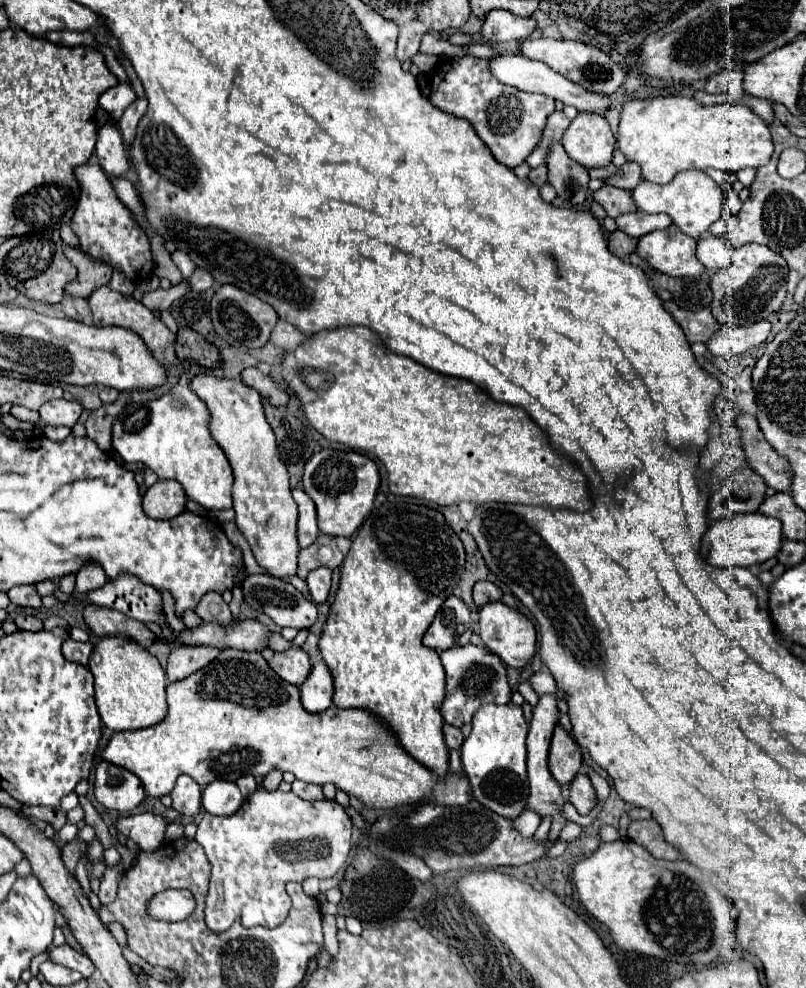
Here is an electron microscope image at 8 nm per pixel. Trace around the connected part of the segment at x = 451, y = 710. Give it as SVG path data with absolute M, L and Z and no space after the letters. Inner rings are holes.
M464 645L464 647L452 647L444 649L440 653L444 671L446 671L446 697L440 705L440 713L446 723L454 727L462 727L464 723L472 723L474 713L488 703L506 705L512 697L512 687L506 677L504 663L488 649L478 645Z

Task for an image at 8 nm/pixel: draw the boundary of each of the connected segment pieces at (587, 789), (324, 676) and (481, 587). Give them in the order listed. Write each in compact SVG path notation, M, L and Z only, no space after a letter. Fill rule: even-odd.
M578 773L574 777L574 781L570 783L570 795L568 795L568 801L576 807L576 811L580 815L588 815L594 805L596 805L596 791L588 779L588 775L584 773Z
M326 663L312 665L310 677L300 685L300 693L302 693L302 705L310 713L322 713L332 705L334 685Z
M478 581L478 583L474 585L472 597L474 597L474 603L476 603L478 607L482 607L482 605L486 605L486 603L500 601L502 591L500 591L494 583L490 583L490 581Z

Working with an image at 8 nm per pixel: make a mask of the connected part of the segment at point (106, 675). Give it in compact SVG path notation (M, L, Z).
M104 637L88 663L94 675L96 705L102 723L112 731L136 731L160 723L168 713L166 673L160 661L128 637Z

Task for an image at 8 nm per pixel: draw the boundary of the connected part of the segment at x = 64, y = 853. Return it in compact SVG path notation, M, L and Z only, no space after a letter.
M75 839L66 844L61 849L61 857L64 865L69 872L75 877L75 867L80 859L85 854L87 843L81 839Z

